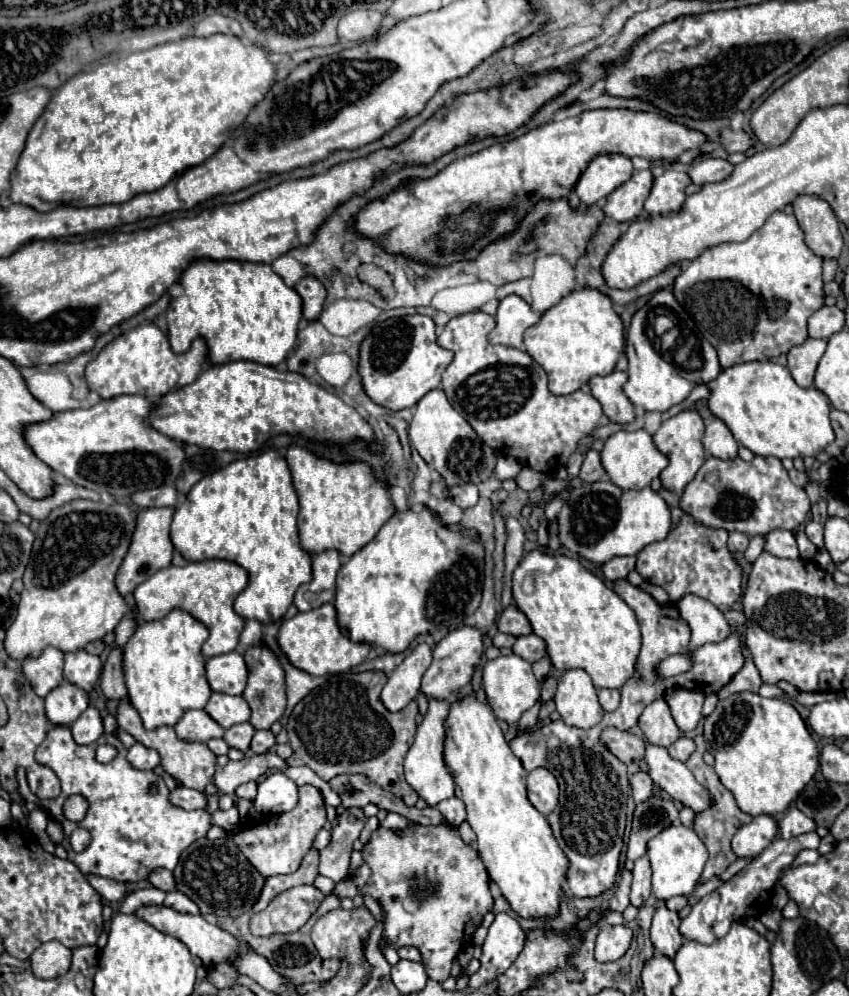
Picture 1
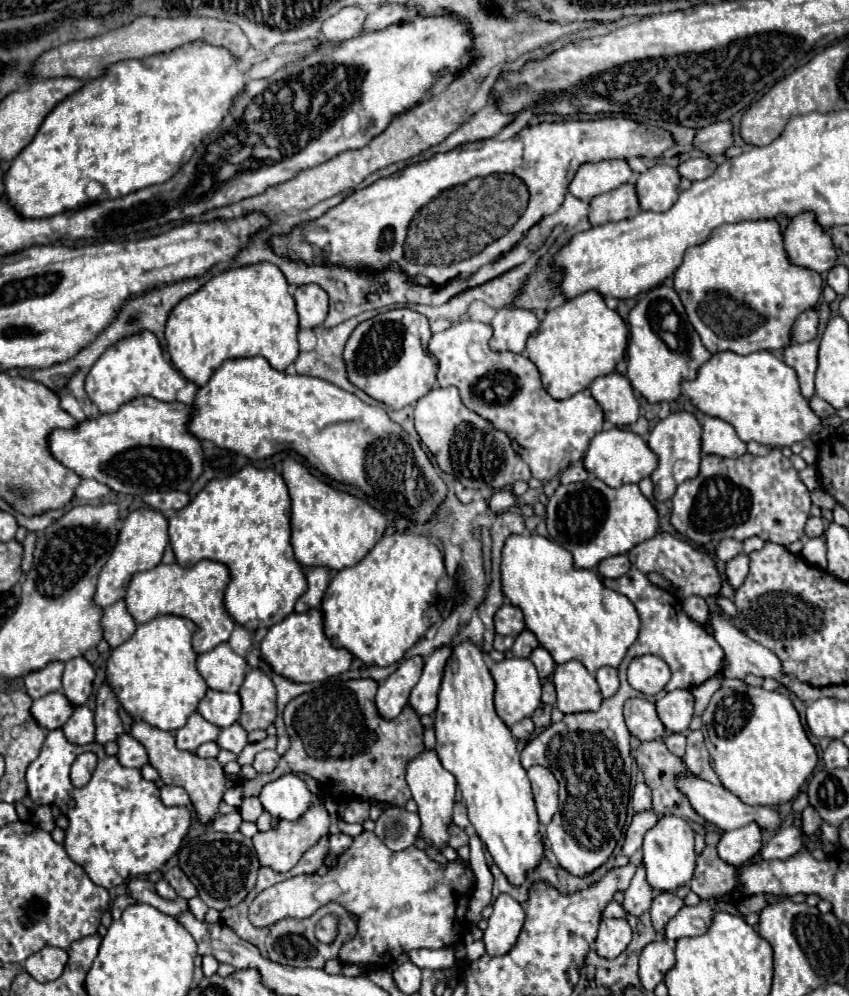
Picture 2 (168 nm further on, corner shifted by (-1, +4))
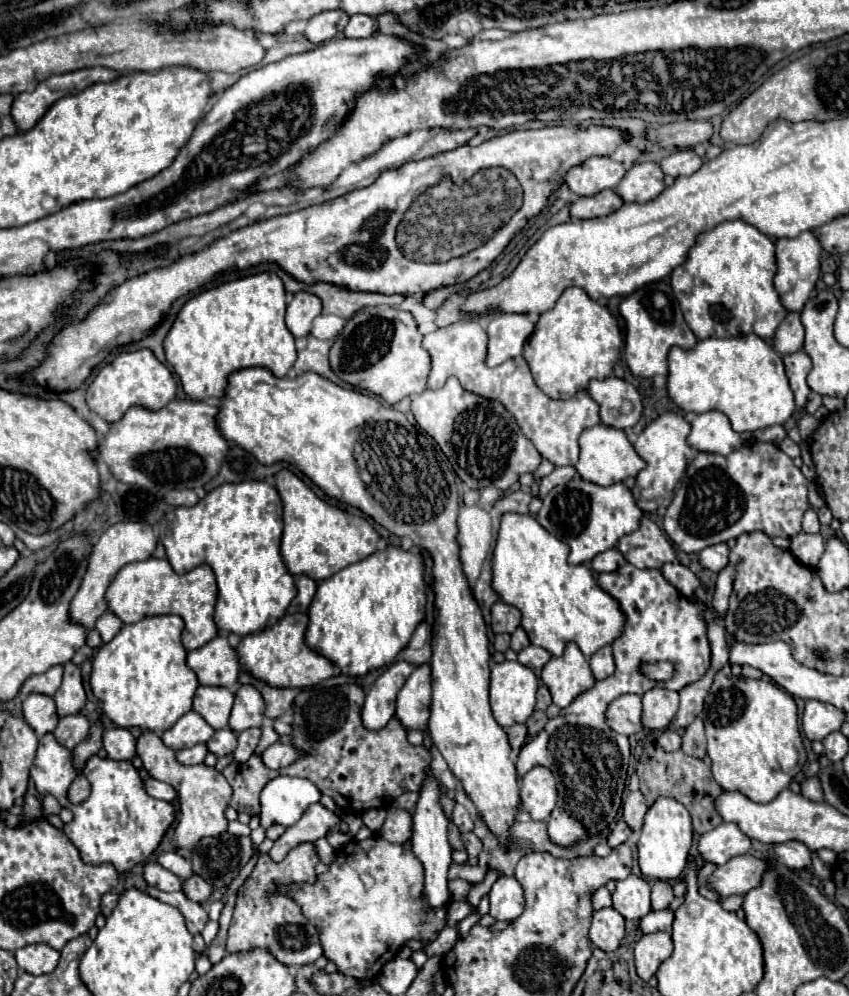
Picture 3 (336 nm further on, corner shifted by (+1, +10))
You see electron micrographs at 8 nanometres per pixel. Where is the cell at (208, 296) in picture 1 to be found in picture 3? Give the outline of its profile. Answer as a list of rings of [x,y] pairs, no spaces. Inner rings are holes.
[[[262,271],[256,275],[240,277],[190,297],[180,309],[172,329],[164,339],[166,359],[180,377],[186,395],[198,401],[204,397],[222,397],[226,387],[224,377],[242,367],[266,367],[276,377],[284,377],[292,367],[292,363],[296,361],[294,337],[284,323],[284,313],[286,313],[286,291],[280,277],[274,271]]]

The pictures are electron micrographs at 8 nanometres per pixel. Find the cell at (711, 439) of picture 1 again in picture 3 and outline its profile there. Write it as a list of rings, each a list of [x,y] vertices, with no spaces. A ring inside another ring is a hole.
[[[708,411],[696,415],[692,421],[688,443],[696,451],[730,455],[734,449],[740,449],[746,443],[746,435],[736,433],[724,413]]]

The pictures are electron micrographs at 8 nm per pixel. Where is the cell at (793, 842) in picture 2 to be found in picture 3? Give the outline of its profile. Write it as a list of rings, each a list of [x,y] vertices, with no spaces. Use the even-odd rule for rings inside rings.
[[[786,841],[774,845],[774,857],[778,863],[786,865],[788,869],[804,869],[810,867],[810,851],[800,841]]]

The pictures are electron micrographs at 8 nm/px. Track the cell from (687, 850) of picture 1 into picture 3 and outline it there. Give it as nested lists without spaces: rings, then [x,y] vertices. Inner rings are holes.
[[[660,797],[648,809],[638,839],[638,863],[642,875],[646,879],[660,879],[660,881],[678,879],[686,869],[690,847],[692,847],[692,821],[688,809],[674,799]]]

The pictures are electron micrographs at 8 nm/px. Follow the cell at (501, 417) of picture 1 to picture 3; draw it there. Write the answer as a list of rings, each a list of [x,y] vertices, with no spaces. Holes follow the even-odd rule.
[[[464,319],[450,323],[442,329],[424,337],[424,349],[432,357],[432,371],[428,377],[428,387],[438,389],[446,383],[448,377],[458,377],[464,391],[470,391],[482,399],[498,401],[508,409],[520,431],[532,441],[542,459],[548,459],[552,465],[576,465],[578,463],[578,437],[584,429],[600,423],[600,405],[586,393],[580,391],[570,399],[556,401],[550,399],[540,387],[534,383],[530,367],[524,357],[512,357],[504,361],[500,367],[486,365],[486,345],[488,335],[476,319]]]

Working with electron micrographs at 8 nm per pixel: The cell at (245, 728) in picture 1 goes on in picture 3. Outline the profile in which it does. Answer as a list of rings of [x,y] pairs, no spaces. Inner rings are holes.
[[[226,727],[226,729],[218,729],[206,745],[208,745],[208,751],[222,757],[222,755],[230,755],[236,749],[236,739],[238,735]]]

